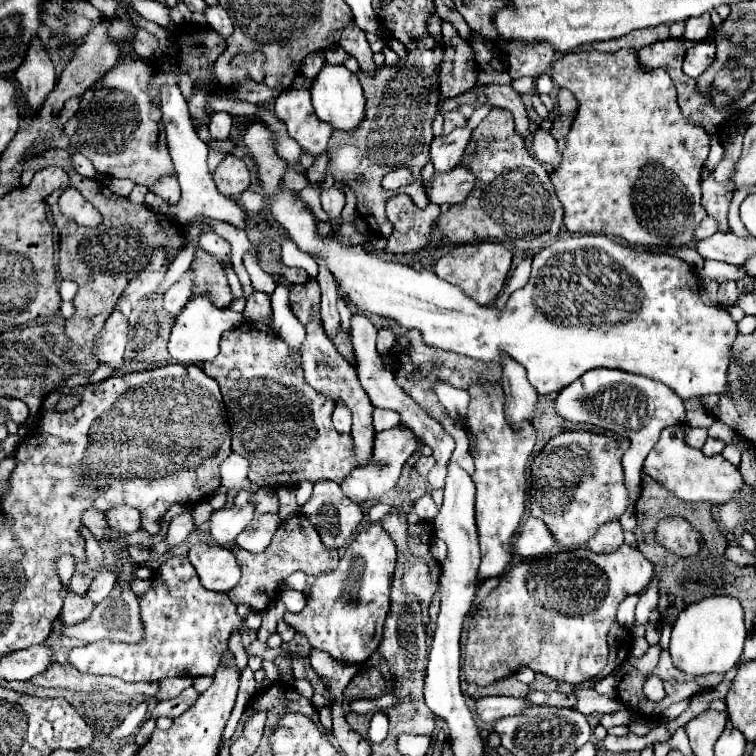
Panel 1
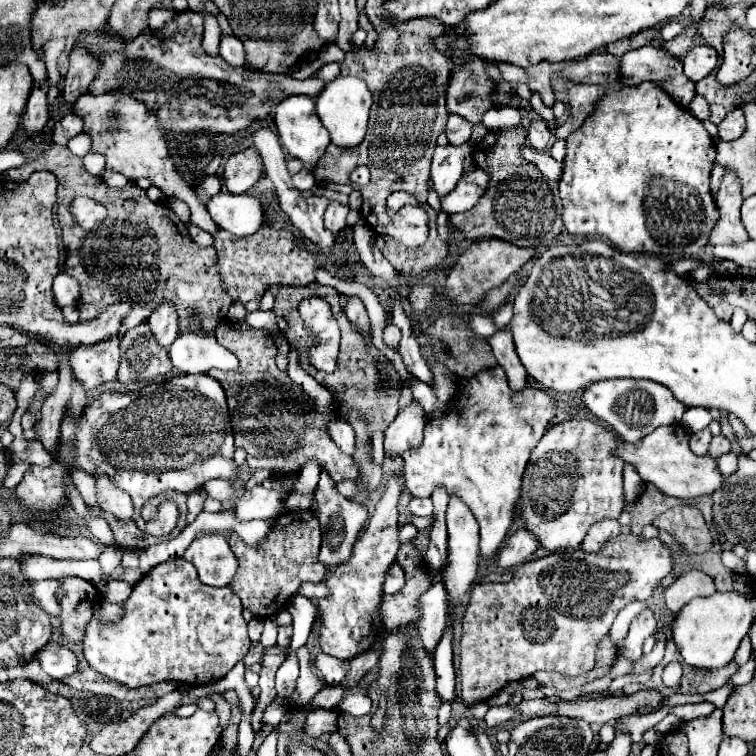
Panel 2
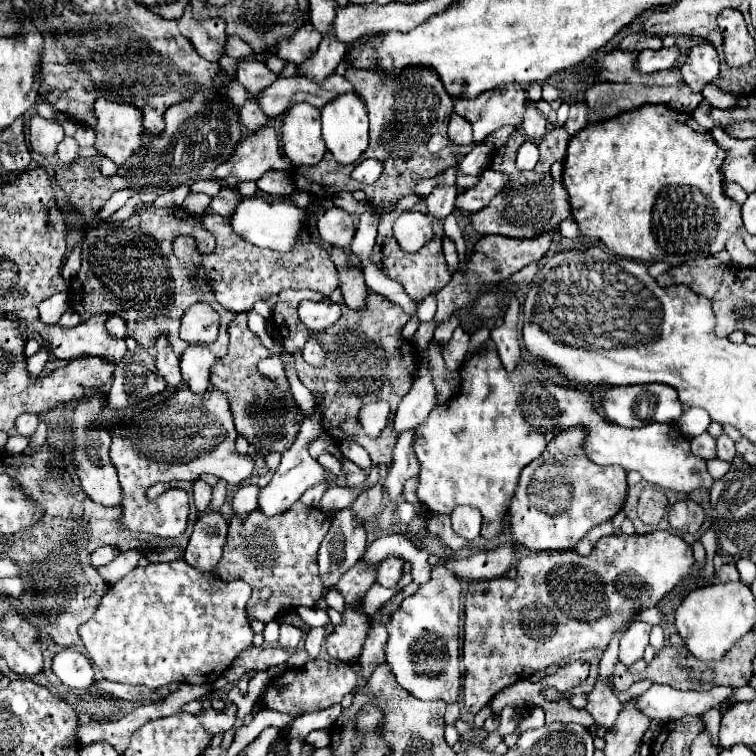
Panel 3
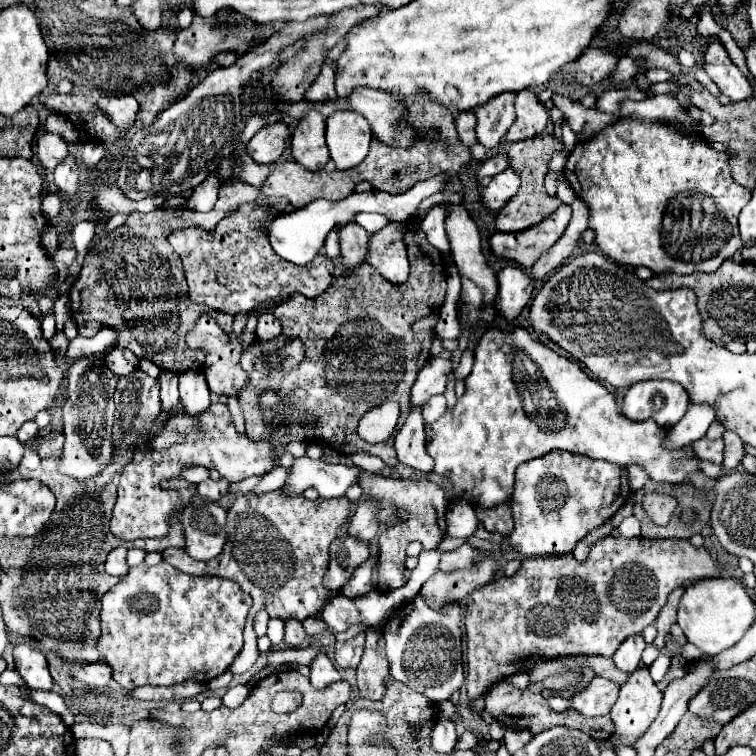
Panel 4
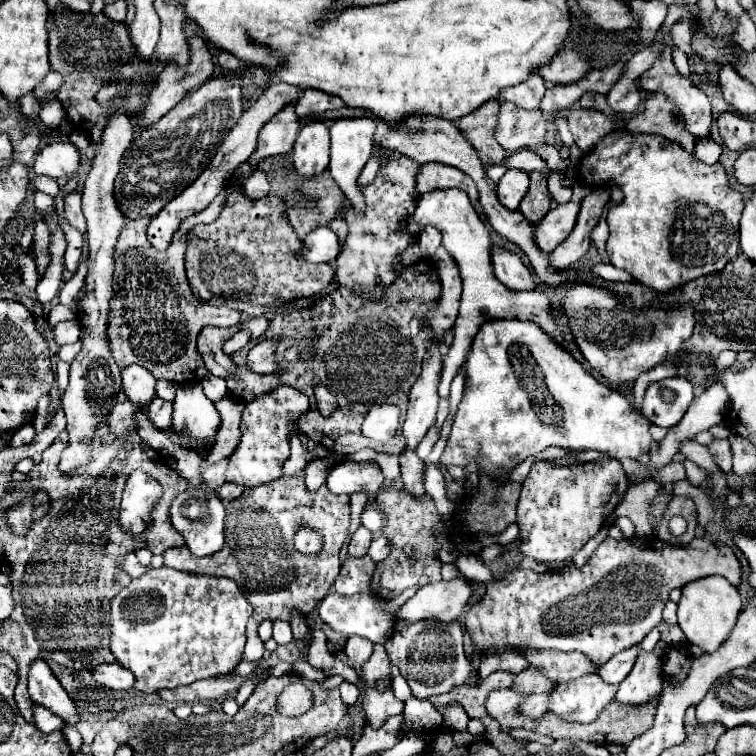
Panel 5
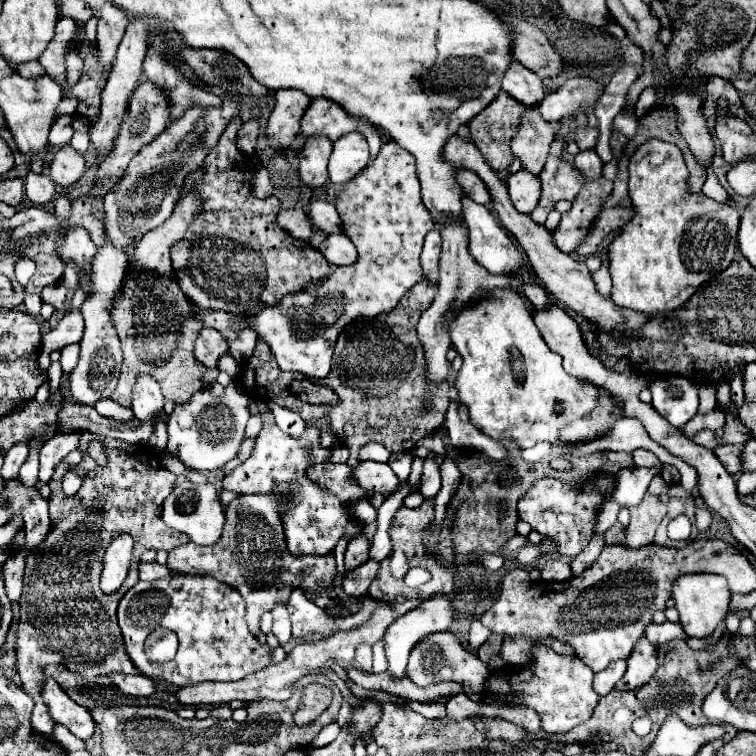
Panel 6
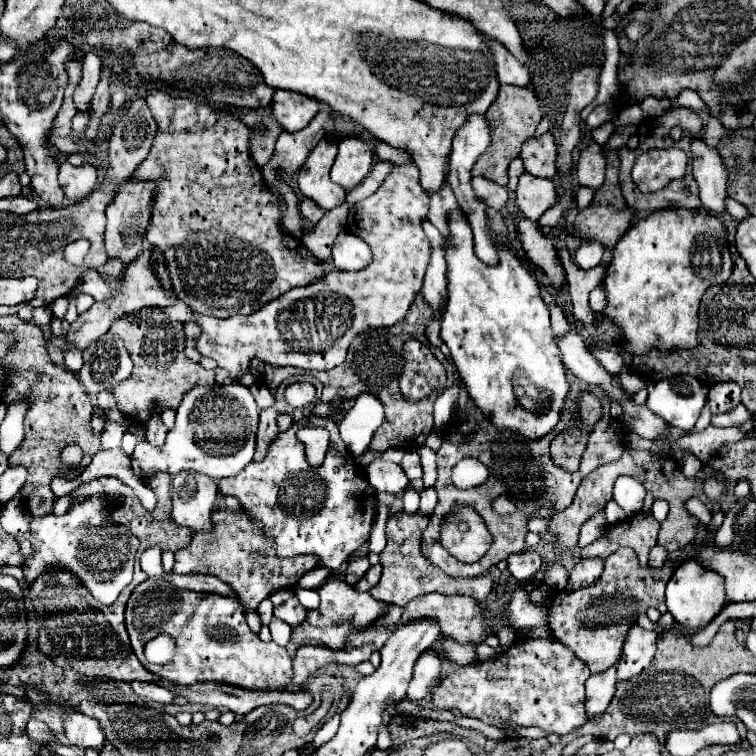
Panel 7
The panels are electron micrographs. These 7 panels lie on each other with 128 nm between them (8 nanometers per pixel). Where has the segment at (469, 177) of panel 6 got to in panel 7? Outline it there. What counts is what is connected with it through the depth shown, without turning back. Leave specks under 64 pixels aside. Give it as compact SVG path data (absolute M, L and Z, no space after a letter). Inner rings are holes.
M480 176L472 178L472 188L476 192L478 198L482 198L490 208L504 208L506 202L508 202L508 192L506 188L498 186L498 184L492 184L492 180L484 180Z

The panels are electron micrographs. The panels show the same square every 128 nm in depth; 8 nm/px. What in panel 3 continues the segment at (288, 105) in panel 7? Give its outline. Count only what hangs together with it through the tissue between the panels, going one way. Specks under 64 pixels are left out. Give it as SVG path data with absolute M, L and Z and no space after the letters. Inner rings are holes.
M264 128L258 140L248 136L236 152L216 168L214 176L224 180L226 186L236 188L240 182L256 182L268 168L290 172L290 164L280 154L280 144L272 128Z

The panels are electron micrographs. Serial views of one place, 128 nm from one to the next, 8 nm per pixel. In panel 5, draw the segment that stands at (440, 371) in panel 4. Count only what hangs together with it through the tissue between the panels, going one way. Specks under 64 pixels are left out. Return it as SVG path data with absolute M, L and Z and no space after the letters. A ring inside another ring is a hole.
M434 190L430 194L422 194L414 212L414 220L418 224L436 224L442 232L442 246L448 250L448 254L454 258L460 278L462 278L462 296L460 296L460 312L454 324L454 342L448 350L446 356L442 356L442 374L440 374L440 384L438 384L438 394L442 398L450 396L450 382L452 378L462 370L466 356L470 352L472 340L480 326L488 320L530 320L536 322L548 336L552 336L556 342L562 340L562 334L558 330L558 324L552 320L552 310L550 310L550 300L546 294L532 290L532 292L508 292L496 280L492 272L492 260L490 260L490 236L482 220L478 218L476 210L472 208L466 192L460 190Z

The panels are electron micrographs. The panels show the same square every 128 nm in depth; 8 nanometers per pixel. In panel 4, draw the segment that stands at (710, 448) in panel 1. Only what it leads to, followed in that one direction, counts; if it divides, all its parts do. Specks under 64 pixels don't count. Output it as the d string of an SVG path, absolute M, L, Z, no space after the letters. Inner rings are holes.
M724 432L722 440L724 440L724 462L722 462L722 466L726 470L734 470L744 456L744 444L736 436L736 432Z

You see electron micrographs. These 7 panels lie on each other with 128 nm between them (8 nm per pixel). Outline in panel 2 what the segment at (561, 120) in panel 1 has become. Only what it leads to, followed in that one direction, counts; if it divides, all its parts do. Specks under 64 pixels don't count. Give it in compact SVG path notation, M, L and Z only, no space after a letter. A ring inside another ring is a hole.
M576 84L568 90L568 106L570 116L568 120L556 128L556 138L566 138L574 132L586 118L592 114L592 104L604 94L604 90L596 84Z

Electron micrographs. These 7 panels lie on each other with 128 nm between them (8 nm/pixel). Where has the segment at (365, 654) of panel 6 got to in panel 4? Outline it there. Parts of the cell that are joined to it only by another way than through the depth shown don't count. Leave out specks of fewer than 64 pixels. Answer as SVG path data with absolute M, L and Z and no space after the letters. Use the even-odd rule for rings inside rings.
M358 634L352 640L336 642L334 646L334 664L338 668L356 668L364 652L364 634Z

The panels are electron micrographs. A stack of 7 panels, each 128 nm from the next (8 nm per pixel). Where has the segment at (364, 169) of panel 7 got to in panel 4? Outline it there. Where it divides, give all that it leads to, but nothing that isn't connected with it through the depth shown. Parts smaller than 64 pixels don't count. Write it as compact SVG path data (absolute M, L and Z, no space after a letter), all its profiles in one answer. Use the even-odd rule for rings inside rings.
M340 110L326 118L326 144L336 168L348 170L360 164L372 140L368 120L354 110ZM361 212L356 214L354 222L360 224L368 234L376 234L378 230L382 230L388 224L388 218L378 213Z

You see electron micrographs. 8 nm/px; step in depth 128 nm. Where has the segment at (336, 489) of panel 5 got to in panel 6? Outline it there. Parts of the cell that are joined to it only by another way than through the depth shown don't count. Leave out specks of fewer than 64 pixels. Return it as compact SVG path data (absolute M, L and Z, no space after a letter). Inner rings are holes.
M358 462L356 468L352 468L352 480L362 486L364 490L372 492L382 492L382 494L392 494L398 490L400 482L396 480L396 474L388 468L388 464L380 462Z

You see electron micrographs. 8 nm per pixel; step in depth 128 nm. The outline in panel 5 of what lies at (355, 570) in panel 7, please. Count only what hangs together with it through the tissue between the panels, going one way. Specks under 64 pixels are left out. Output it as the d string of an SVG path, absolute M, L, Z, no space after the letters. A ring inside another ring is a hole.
M360 526L352 538L350 538L350 544L348 544L348 554L350 556L364 556L368 552L368 546L372 542L372 532L364 526Z

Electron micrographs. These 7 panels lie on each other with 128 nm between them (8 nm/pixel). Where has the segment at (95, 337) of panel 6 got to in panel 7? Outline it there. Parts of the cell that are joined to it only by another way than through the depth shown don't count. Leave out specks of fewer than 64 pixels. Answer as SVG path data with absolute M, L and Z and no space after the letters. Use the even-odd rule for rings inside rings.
M112 258L112 260L108 260L108 262L100 268L100 274L104 274L104 276L112 276L112 278L118 278L122 270L124 270L124 264L122 264L118 258ZM104 334L84 350L84 366L78 380L84 384L88 396L110 390L132 372L132 360L122 340L114 334Z

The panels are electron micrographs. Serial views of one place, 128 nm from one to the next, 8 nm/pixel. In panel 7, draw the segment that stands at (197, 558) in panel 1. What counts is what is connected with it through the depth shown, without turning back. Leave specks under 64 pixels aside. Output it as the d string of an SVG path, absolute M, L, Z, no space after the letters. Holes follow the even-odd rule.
M198 472L176 474L172 480L172 522L194 532L212 530L216 494L218 486L212 478Z

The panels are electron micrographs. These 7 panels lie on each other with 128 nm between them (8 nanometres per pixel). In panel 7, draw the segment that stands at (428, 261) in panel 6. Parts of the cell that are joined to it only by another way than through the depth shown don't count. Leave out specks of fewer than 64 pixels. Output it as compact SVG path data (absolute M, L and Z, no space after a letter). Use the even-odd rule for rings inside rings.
M426 220L424 232L430 238L430 264L426 268L422 294L432 306L434 316L444 308L446 302L446 258L444 258L444 238L442 234Z

